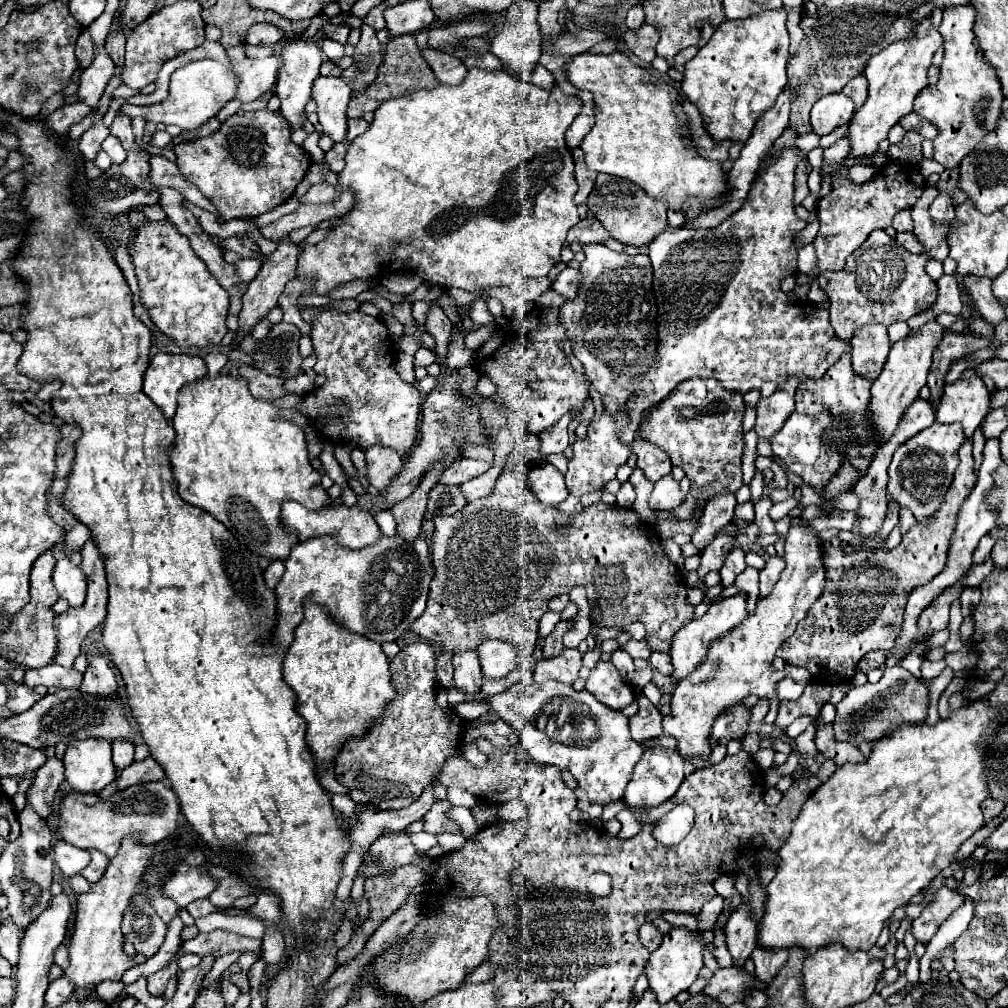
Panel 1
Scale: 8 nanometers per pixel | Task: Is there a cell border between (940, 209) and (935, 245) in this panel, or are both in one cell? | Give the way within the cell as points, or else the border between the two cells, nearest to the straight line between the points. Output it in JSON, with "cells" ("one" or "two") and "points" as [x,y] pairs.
{"cells":"two","points":[[939,193],[936,199],[934,199],[934,202],[930,205],[930,219],[932,219],[932,221],[934,223],[937,223],[938,225],[949,224]]}

